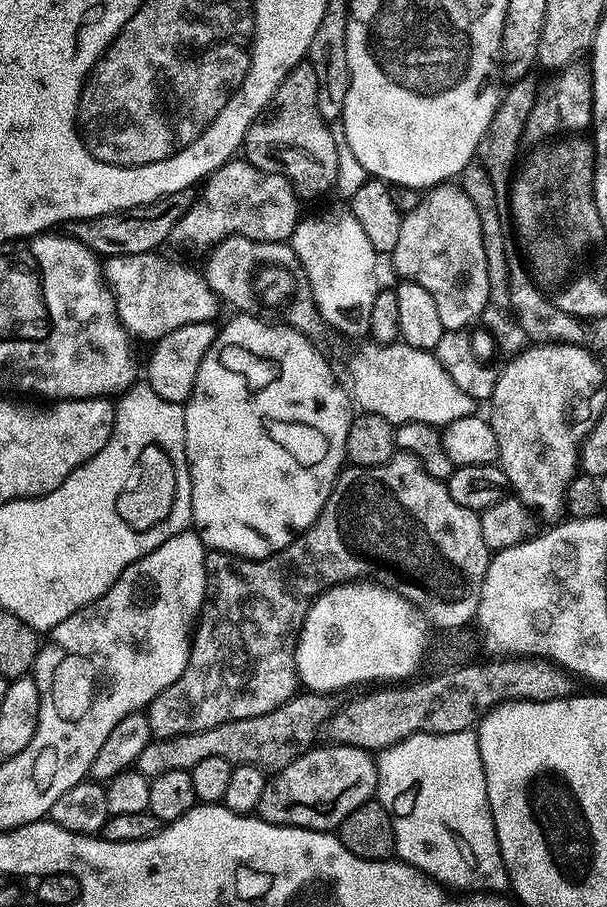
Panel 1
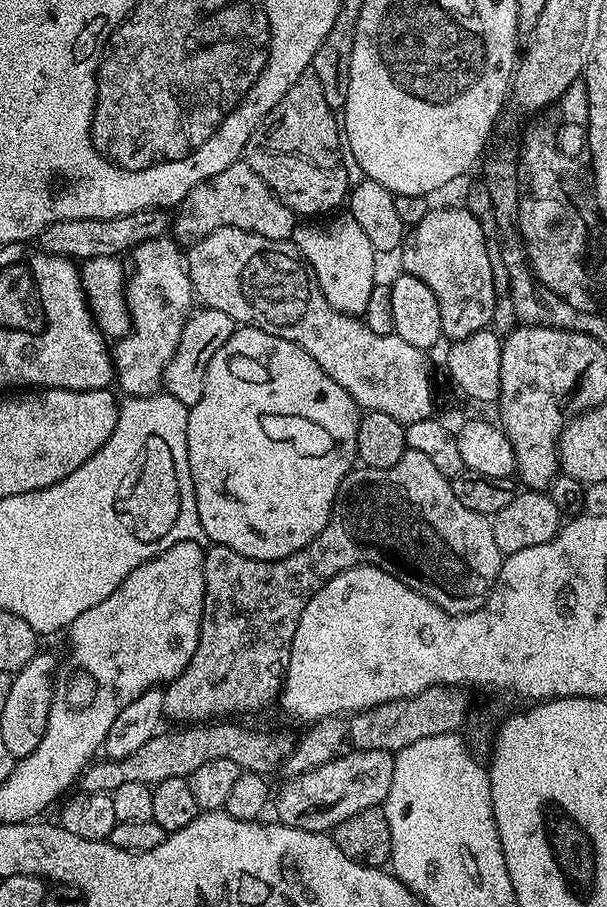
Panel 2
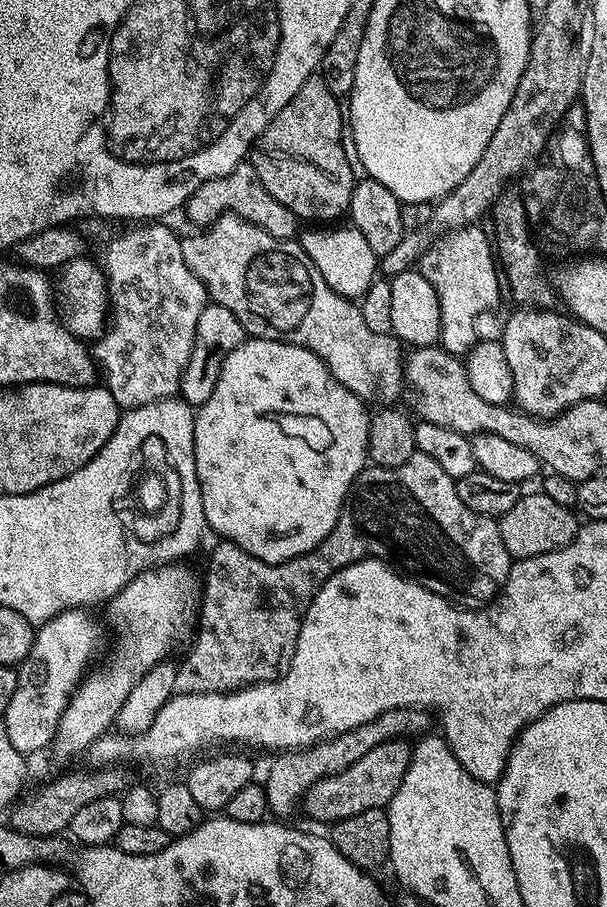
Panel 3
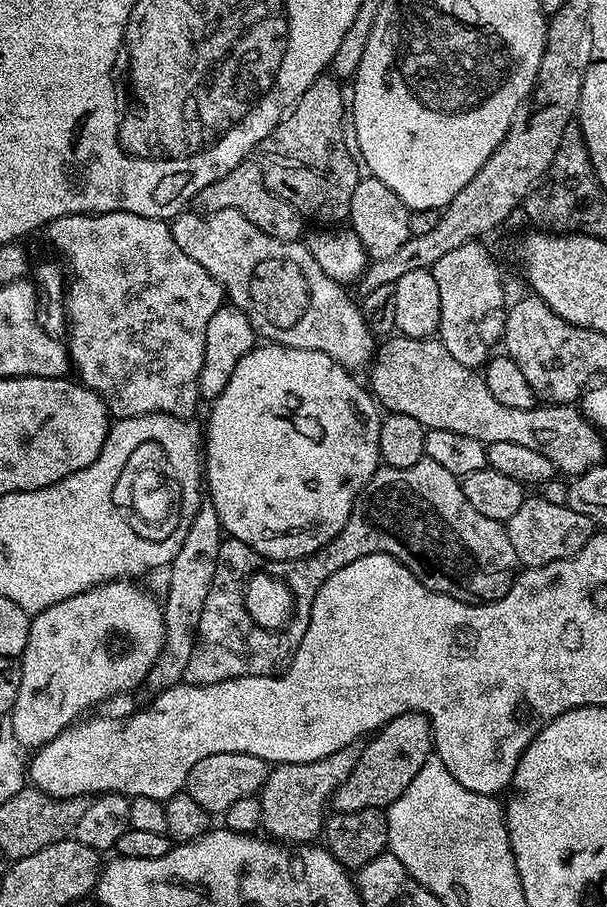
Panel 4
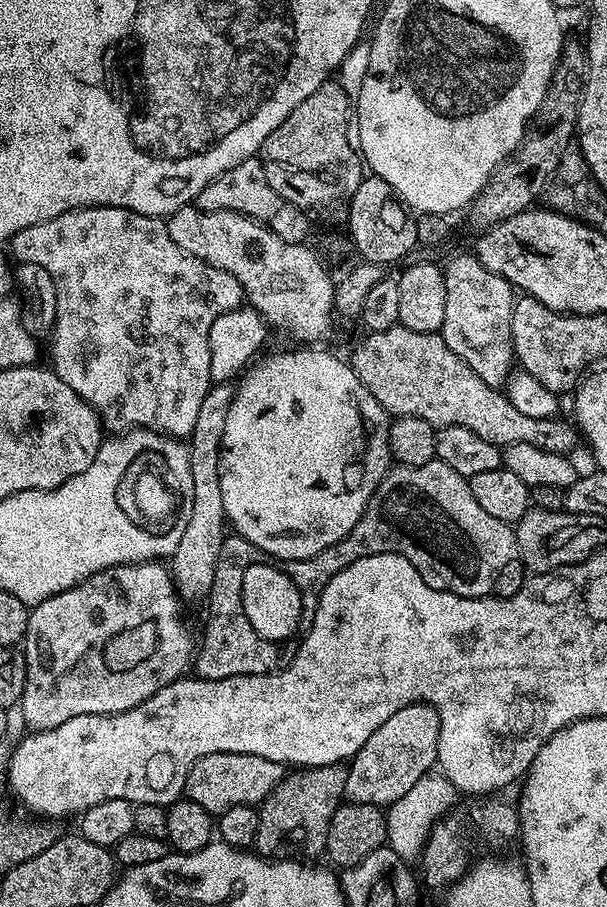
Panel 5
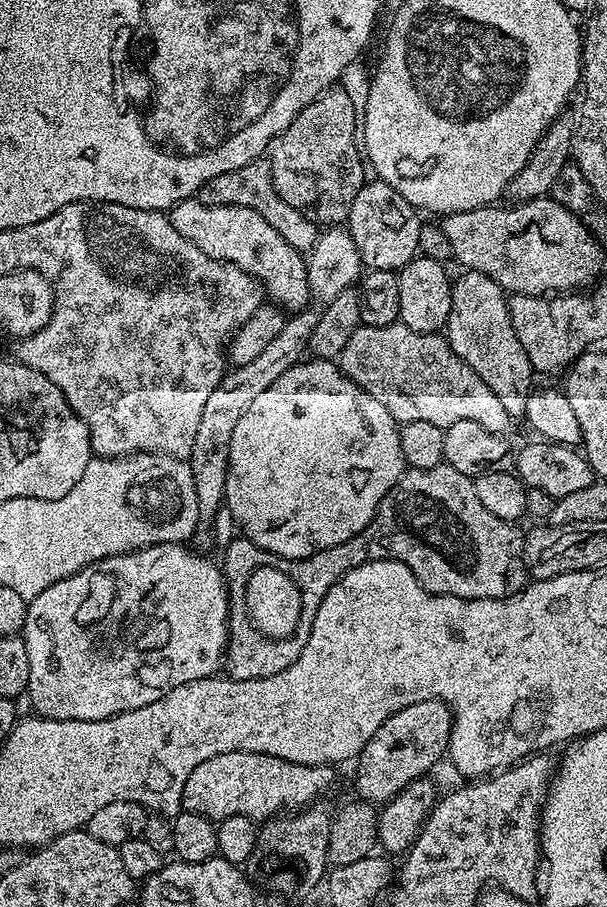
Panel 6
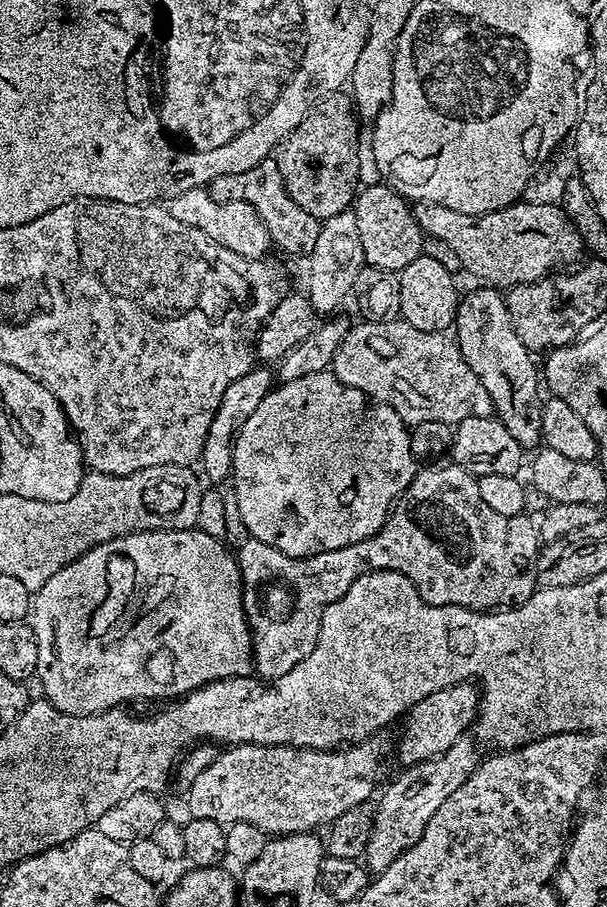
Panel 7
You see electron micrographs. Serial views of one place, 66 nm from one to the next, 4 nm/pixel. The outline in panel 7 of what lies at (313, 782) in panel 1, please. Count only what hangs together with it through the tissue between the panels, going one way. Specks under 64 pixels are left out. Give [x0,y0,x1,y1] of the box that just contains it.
[400,683,480,766]

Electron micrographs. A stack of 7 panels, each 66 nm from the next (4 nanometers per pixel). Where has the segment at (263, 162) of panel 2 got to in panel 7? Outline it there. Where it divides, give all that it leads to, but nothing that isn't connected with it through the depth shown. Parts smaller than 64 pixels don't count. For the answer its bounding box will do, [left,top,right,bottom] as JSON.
[274,91,360,221]

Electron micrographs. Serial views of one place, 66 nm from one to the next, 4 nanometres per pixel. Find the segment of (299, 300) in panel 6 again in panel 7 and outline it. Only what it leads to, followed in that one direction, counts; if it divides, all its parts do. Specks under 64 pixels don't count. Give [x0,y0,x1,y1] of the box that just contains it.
[166,187,274,260]

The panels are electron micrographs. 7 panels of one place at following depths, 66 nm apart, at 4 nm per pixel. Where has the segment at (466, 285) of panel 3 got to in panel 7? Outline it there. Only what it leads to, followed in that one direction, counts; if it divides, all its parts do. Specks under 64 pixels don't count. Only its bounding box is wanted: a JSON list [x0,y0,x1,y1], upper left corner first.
[454,286,542,450]

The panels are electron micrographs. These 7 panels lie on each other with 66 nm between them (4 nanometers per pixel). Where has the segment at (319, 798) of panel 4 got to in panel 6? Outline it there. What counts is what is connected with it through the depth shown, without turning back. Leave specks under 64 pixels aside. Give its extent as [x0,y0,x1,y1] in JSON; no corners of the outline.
[255,806,333,884]

